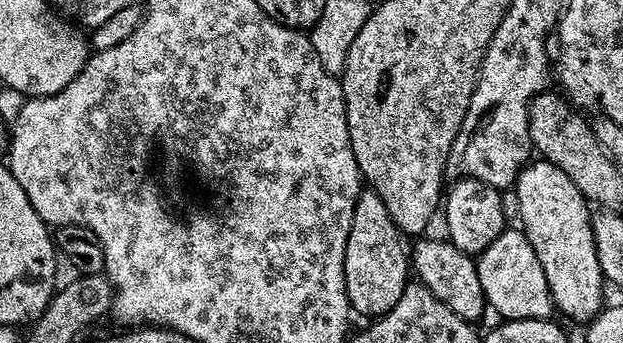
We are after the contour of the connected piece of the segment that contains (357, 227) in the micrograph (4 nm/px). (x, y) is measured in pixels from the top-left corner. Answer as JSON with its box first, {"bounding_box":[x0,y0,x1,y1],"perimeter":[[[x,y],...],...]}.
{"bounding_box":[345,188,409,319],"perimeter":[[[364,188],[353,207],[353,223],[349,227],[349,239],[345,243],[345,287],[349,303],[356,314],[359,312],[361,316],[367,317],[366,319],[378,319],[384,317],[393,307],[397,307],[397,299],[401,299],[401,291],[405,291],[405,287],[409,284],[409,249],[408,246],[403,246],[402,240],[404,241],[404,238],[398,227],[393,223],[393,219],[389,219],[389,210],[385,208],[385,203],[381,203],[381,195],[377,195],[372,189]]]}

